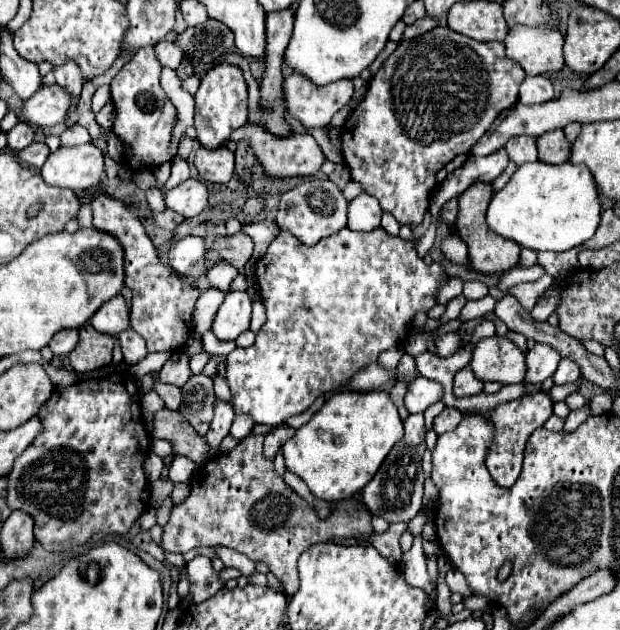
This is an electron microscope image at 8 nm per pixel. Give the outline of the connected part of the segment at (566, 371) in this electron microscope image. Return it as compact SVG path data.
M561 359L555 375L553 375L553 383L555 385L567 385L567 383L575 383L579 379L581 371L577 367L577 363L573 363L571 359Z

